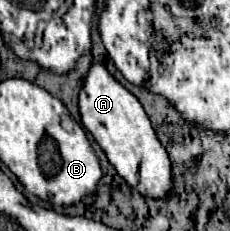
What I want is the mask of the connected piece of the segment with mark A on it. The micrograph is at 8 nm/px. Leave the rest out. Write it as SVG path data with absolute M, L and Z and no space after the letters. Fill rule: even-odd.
M102 62L90 64L90 70L78 92L80 118L86 130L96 138L96 142L106 152L110 164L116 172L140 194L160 198L172 192L170 184L170 158L164 146L158 142L148 116L144 114L138 98L130 94Z

